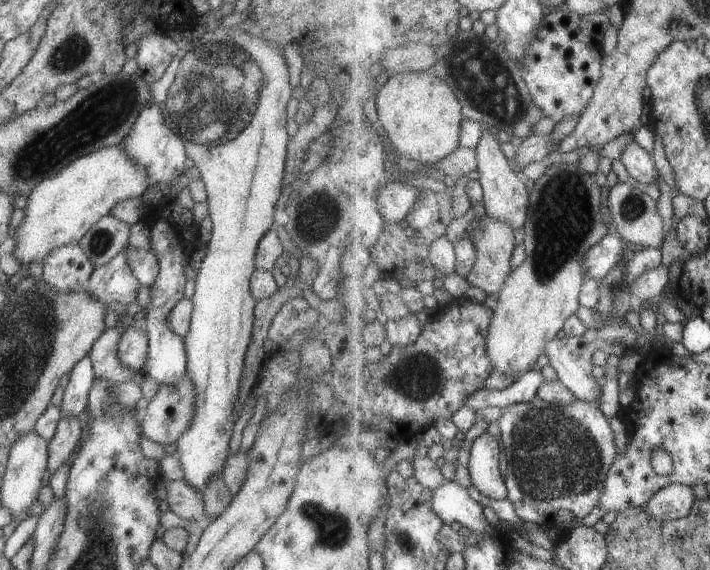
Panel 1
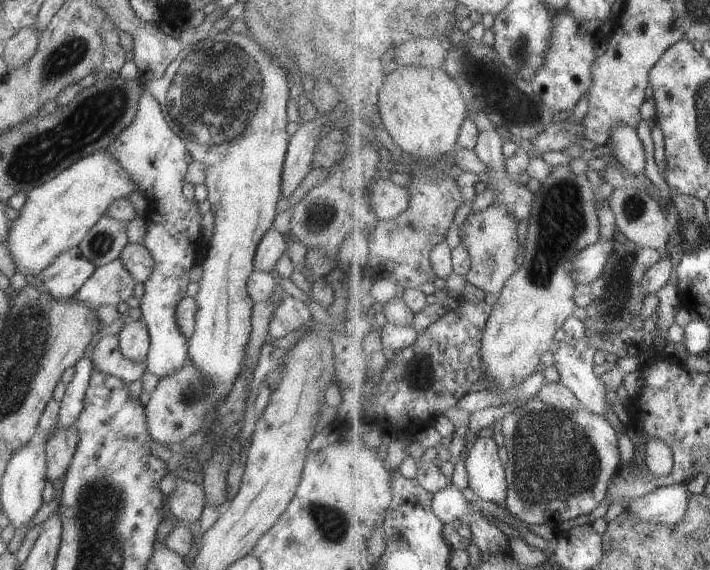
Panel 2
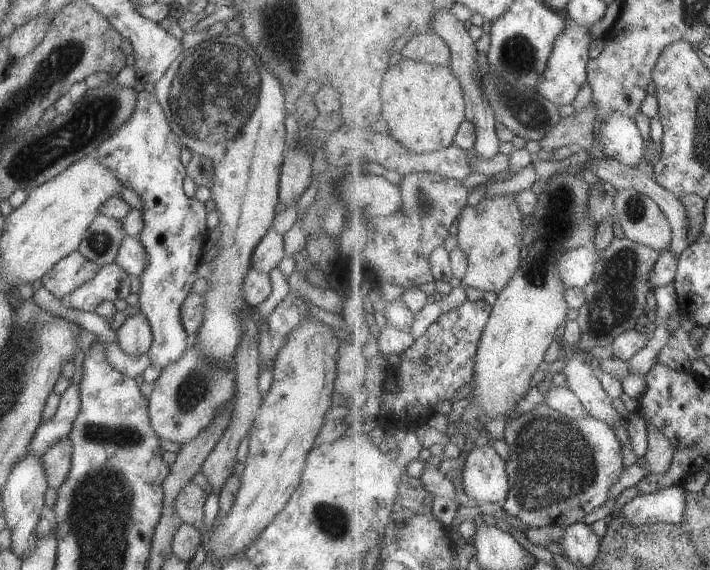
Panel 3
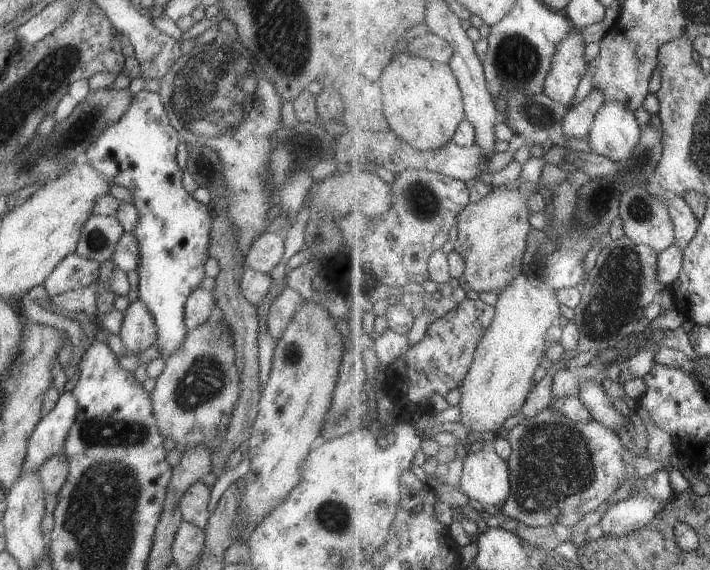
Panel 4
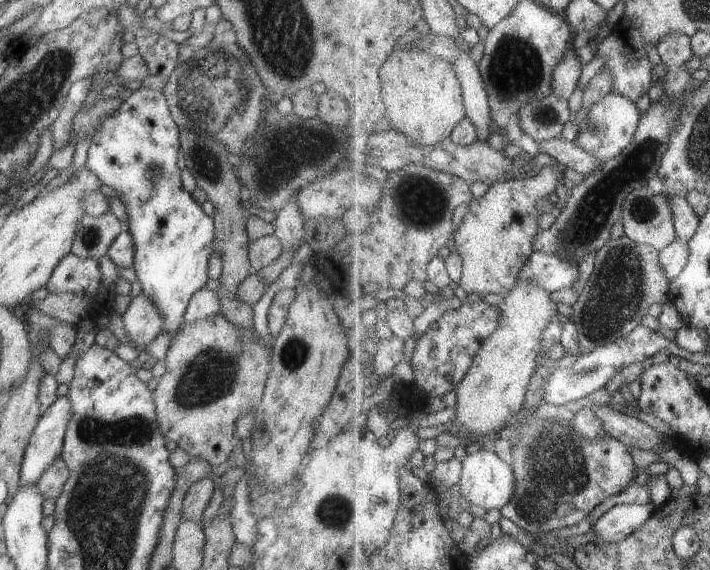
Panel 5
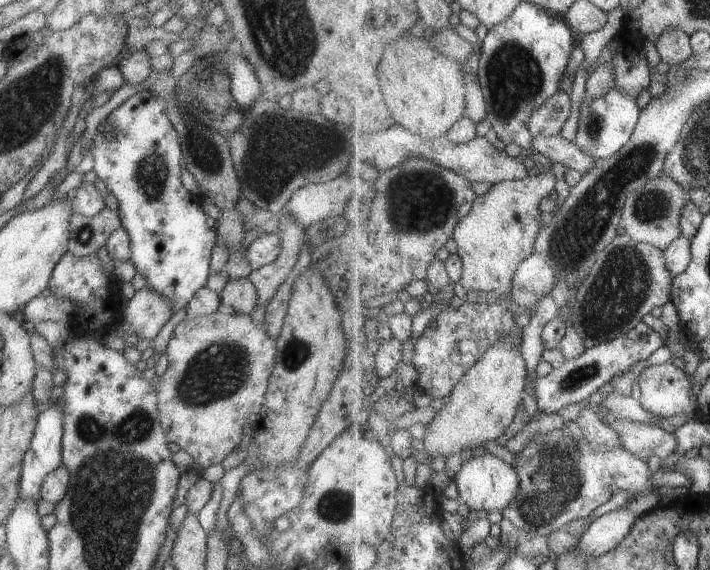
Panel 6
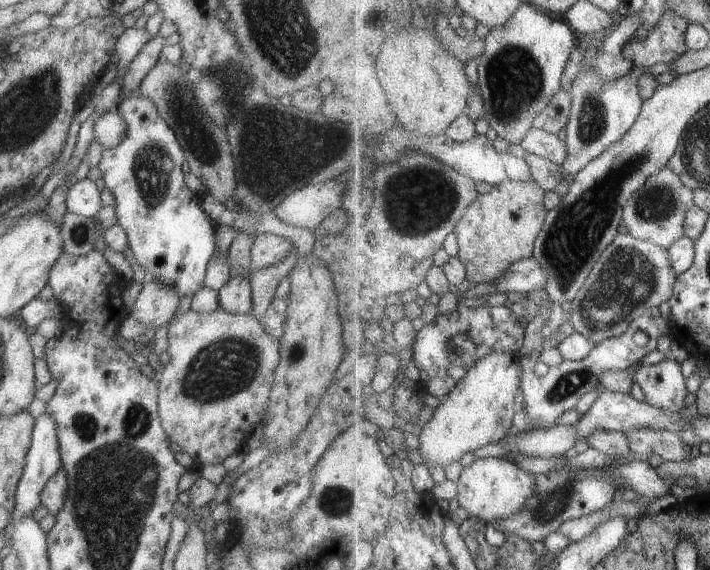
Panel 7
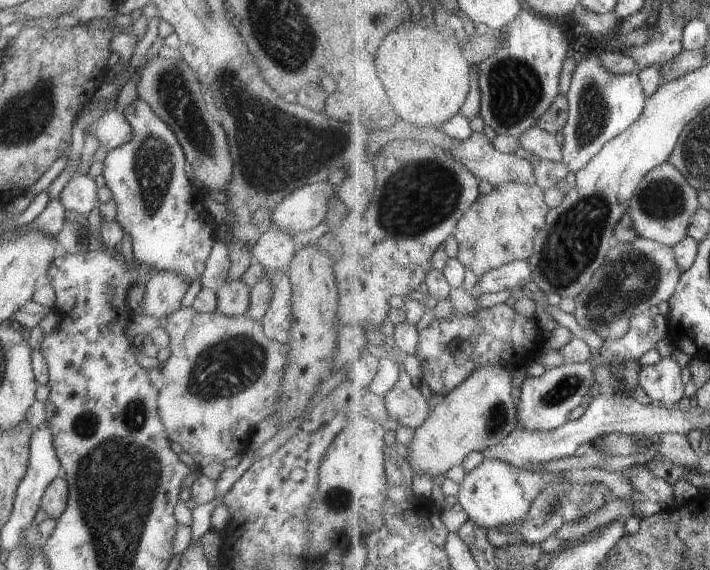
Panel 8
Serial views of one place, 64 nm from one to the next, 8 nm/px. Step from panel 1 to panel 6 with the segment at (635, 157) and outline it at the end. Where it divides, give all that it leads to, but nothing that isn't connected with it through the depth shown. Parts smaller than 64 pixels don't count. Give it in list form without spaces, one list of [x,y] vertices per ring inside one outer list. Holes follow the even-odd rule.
[[[615,88],[600,98],[593,98],[591,102],[585,100],[579,108],[578,127],[572,140],[587,158],[593,161],[607,158],[630,140],[642,113],[638,97],[629,91]]]

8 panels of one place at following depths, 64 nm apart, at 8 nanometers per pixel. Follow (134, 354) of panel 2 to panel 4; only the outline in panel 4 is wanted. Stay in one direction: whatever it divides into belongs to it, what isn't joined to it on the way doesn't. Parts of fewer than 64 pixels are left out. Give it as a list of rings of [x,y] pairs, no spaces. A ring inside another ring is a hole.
[[[137,297],[122,312],[119,338],[131,353],[140,353],[156,342],[156,326],[143,301]]]

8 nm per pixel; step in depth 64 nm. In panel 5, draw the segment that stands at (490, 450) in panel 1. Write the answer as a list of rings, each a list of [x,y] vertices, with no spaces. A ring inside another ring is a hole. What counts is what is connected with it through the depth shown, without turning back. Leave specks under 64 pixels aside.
[[[478,450],[477,452],[464,457],[459,486],[471,508],[481,508],[483,510],[501,510],[509,504],[516,491],[516,478],[514,468],[509,461],[488,450]]]

